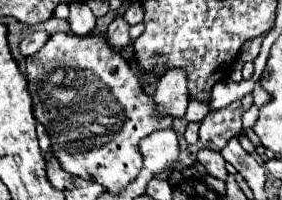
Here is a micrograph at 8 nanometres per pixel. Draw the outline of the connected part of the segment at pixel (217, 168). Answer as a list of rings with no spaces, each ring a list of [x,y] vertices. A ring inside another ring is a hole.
[[[203,147],[203,149],[197,153],[197,161],[207,169],[209,175],[219,177],[219,179],[225,181],[227,169],[225,169],[225,159],[221,157],[221,153],[217,153],[215,149],[205,149],[205,147]]]

